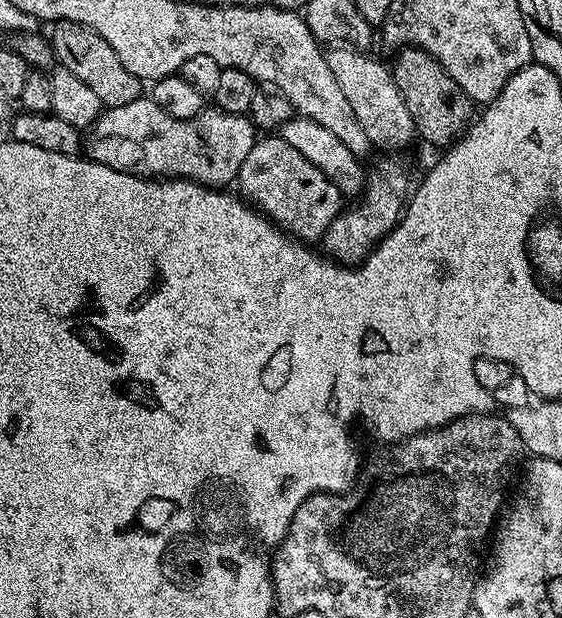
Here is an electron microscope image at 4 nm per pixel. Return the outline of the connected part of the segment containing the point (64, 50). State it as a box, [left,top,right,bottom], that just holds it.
[49,21,144,107]

